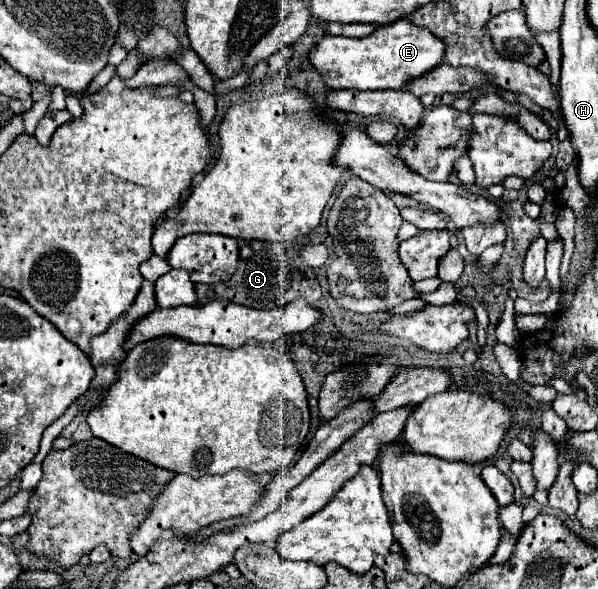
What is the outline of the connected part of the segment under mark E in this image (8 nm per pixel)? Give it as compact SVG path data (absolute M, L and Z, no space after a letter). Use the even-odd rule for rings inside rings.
M407 19L395 21L395 25L379 25L371 35L361 39L323 35L315 47L307 53L309 63L321 75L329 89L403 89L403 85L415 77L421 77L429 69L441 63L445 45L433 37L429 29L411 25Z

